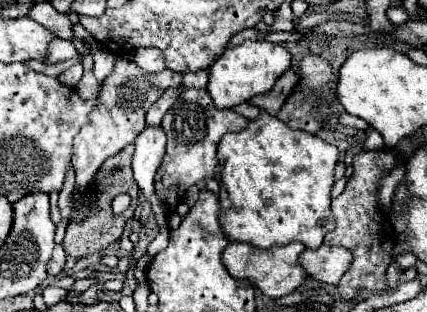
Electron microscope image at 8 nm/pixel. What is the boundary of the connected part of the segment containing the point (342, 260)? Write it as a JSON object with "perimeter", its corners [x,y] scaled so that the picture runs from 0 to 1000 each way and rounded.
{"perimeter":[[[747,788],[738,801],[714,801],[705,814],[705,853],[714,853],[719,878],[761,910],[789,910],[817,846],[827,840],[827,814],[799,788]]]}

